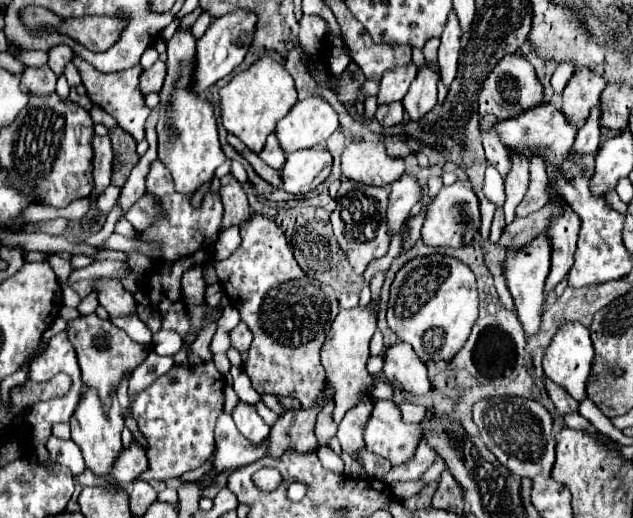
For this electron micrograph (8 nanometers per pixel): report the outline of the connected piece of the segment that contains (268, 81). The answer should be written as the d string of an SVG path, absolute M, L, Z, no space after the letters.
M258 59L252 67L244 69L228 85L220 89L220 117L228 133L244 141L248 149L260 153L266 137L274 131L278 119L282 119L296 103L296 89L290 73L274 59Z

